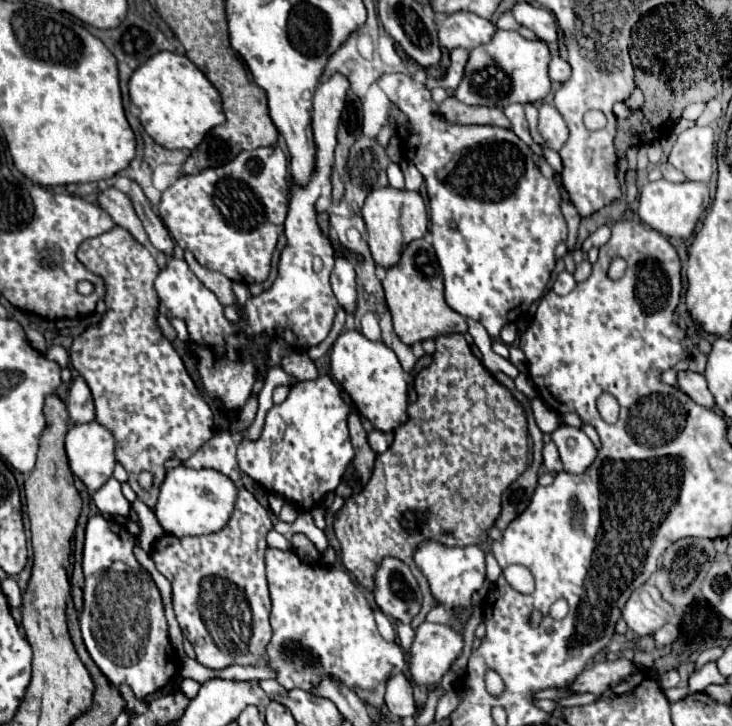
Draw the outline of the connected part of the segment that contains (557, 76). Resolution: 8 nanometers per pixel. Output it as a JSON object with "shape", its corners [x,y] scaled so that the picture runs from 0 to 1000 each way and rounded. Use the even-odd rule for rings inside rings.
{"shape":[[[755,79],[753,87],[750,87],[750,106],[753,106],[753,112],[769,114],[769,112],[777,109],[777,103],[780,103],[777,87],[772,81],[766,81],[766,79]]]}

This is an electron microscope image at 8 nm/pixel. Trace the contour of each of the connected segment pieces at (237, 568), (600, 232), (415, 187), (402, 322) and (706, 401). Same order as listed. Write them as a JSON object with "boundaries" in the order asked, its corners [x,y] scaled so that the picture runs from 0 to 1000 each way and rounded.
{"boundaries":[[[[327,674],[327,687],[321,693],[321,704],[310,720],[296,734],[277,740],[239,740],[223,737],[209,748],[206,767],[214,784],[234,800],[236,806],[236,839],[245,855],[250,875],[264,886],[269,910],[286,921],[302,924],[318,913],[327,916],[354,916],[362,908],[362,891],[373,877],[367,861],[370,825],[365,814],[362,798],[362,737],[373,726],[367,707],[354,696],[354,690],[335,674]]],[[[824,310],[824,313],[818,313],[802,332],[799,332],[799,346],[805,343],[805,340],[821,340],[821,337],[827,337],[829,335],[829,329],[832,329],[832,324],[835,324],[835,318],[832,318],[832,313],[829,310]]],[[[548,222],[548,233],[553,238],[553,258],[559,263],[572,263],[575,252],[578,252],[578,241],[570,236],[570,230],[561,222]]],[[[567,329],[564,335],[559,335],[545,362],[529,371],[529,382],[523,387],[527,420],[537,437],[537,450],[551,472],[564,475],[570,470],[594,467],[608,459],[638,459],[635,437],[608,417],[605,376],[586,332]]],[[[947,511],[928,514],[928,536],[936,539],[949,555],[955,555],[955,558],[960,558],[966,563],[974,563],[977,561],[974,541],[969,539],[966,525],[963,525],[960,517],[947,514]]]]}

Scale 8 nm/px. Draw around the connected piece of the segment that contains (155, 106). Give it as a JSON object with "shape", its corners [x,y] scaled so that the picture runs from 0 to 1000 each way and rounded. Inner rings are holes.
{"shape":[[[220,70],[193,90],[176,112],[179,139],[190,147],[190,164],[212,197],[225,205],[264,205],[296,172],[307,167],[302,131],[288,112],[253,76]]]}

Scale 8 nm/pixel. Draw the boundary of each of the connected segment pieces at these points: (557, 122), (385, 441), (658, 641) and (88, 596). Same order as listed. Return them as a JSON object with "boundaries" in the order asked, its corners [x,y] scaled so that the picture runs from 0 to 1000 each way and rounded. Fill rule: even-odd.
{"boundaries":[[[[742,142],[736,147],[736,183],[742,186],[745,197],[750,205],[758,205],[764,208],[775,189],[777,189],[777,180],[775,180],[775,169],[772,164],[766,161],[766,156],[750,145],[750,142]]],[[[520,594],[504,596],[504,613],[512,624],[526,624],[534,610],[537,610],[537,596],[520,596]]],[[[908,861],[906,866],[900,866],[900,869],[892,875],[892,880],[895,880],[895,888],[898,888],[898,891],[911,891],[911,888],[922,886],[922,883],[925,883],[925,877],[928,877],[925,864],[914,864],[914,861]]],[[[130,709],[116,729],[113,759],[113,844],[111,872],[113,886],[130,916],[154,941],[173,941],[187,963],[195,963],[220,946],[242,924],[242,902],[231,883],[231,864],[223,844],[217,811],[206,792],[184,770],[182,753],[187,742],[160,718]]]]}

